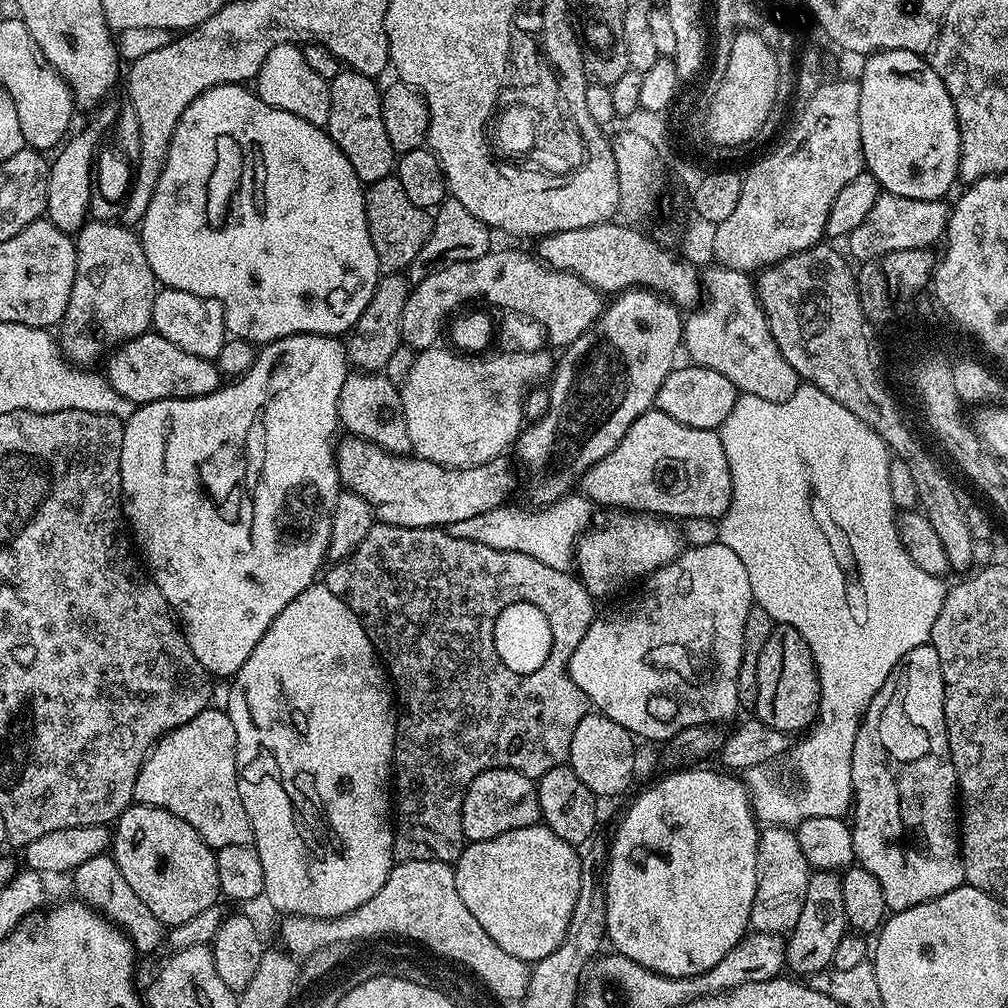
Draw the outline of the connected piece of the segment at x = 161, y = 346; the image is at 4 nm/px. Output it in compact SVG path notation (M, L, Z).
M154 330L143 332L133 340L126 340L111 349L107 364L106 379L109 388L118 390L122 398L130 398L133 406L159 400L189 400L209 396L222 386L220 369L213 361L198 354L186 354L186 350L174 346L174 342L162 338Z

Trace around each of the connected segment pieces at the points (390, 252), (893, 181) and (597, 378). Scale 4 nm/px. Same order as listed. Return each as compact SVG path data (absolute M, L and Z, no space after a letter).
M395 174L367 185L364 205L370 238L374 242L381 269L388 274L406 270L414 262L418 250L422 250L430 238L433 213L429 209L414 206L410 198L406 198L406 190L402 190L402 182L398 182Z
M886 50L885 52L874 52L863 61L864 69L858 75L860 85L860 101L858 102L858 122L862 130L862 154L864 155L864 166L868 173L876 179L877 184L885 193L900 195L908 199L945 199L946 194L952 188L952 183L957 183L960 175L960 127L956 121L954 102L938 74L932 69L931 63L921 53L910 50Z
M629 288L617 295L600 317L572 344L563 349L550 377L550 410L521 431L514 453L529 476L528 496L533 505L547 506L563 500L594 462L602 462L630 430L633 422L656 403L656 395L677 367L676 351L682 348L682 312L667 296L651 288Z

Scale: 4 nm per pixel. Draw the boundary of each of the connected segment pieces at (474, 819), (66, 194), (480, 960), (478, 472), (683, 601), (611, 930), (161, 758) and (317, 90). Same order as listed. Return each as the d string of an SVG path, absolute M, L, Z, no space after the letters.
M509 768L486 770L478 774L474 782L470 782L464 795L460 817L462 818L460 829L464 831L464 840L468 842L498 838L498 834L506 834L510 830L518 830L531 824L539 824L542 817L538 806L536 780Z
M111 100L101 103L92 113L92 122L76 136L71 135L51 159L47 176L46 218L63 232L75 234L87 223L90 200L94 198L94 163L101 130L112 125L118 106Z
M440 860L397 863L386 882L382 882L382 890L378 890L370 902L358 906L358 910L350 910L350 914L344 916L344 922L366 922L362 924L366 930L401 933L405 941L425 944L429 953L444 952L456 956L456 964L468 967L467 971L500 1000L520 1002L528 993L529 961L506 954L506 950L502 950L502 946L474 922L474 914L470 914L462 898L458 898L456 870L452 864Z
M345 435L336 445L336 469L347 491L372 504L373 517L381 524L403 528L438 528L474 514L486 514L501 507L516 484L507 459L491 460L473 468L447 468L438 462L421 460L415 454L387 452L360 436Z
M719 542L707 544L706 546L685 547L675 560L662 566L658 571L652 573L643 581L640 596L625 602L621 608L616 608L604 615L597 615L592 621L590 629L582 638L582 642L574 650L568 663L568 672L571 680L583 693L587 694L591 705L614 722L622 726L633 737L644 740L661 740L667 742L672 740L678 733L687 728L693 728L699 724L710 724L713 726L723 725L723 720L731 718L735 712L741 711L740 699L738 698L738 666L742 662L742 630L746 626L746 614L754 607L752 591L750 590L750 578L746 574L746 566L738 559L738 554L730 550L730 546Z
M685 766L685 767L683 767L683 768L681 768L681 769L679 769L679 770L672 770L672 771L669 771L669 772L668 772L668 773L667 773L667 774L664 774L664 775L668 775L668 776L664 776L664 777L662 777L662 778L661 778L661 780L656 780L656 781L654 781L654 782L653 782L653 784L652 784L652 785L650 785L650 786L649 786L649 788L644 788L644 789L642 789L642 790L641 790L641 792L640 792L640 793L638 793L638 794L637 794L637 796L636 796L636 797L634 797L634 798L633 798L633 800L632 800L632 801L630 801L630 802L629 802L629 804L628 804L628 809L626 809L626 810L625 810L625 812L624 812L624 813L622 813L622 814L621 814L621 816L620 816L620 821L618 821L618 822L617 822L617 824L616 824L616 829L614 829L614 830L613 830L613 832L612 832L612 840L611 840L611 839L610 839L610 843L609 843L609 844L608 844L608 862L607 862L607 865L606 865L606 871L605 871L605 873L604 873L604 875L603 875L603 877L602 877L602 879L603 879L603 882L604 882L604 893L605 893L605 894L606 894L606 940L607 940L607 943L608 943L608 944L609 944L609 945L611 945L611 944L613 944L613 946L614 946L614 947L616 947L616 948L613 948L613 949L615 949L615 951L616 951L616 952L617 952L617 953L619 953L619 955L622 955L622 956L625 956L625 957L626 957L626 958L630 958L630 959L631 959L631 960L633 960L633 961L634 961L634 962L638 962L638 966L642 966L642 967L643 967L643 968L648 968L648 969L650 969L650 971L651 971L651 972L657 972L657 974L658 974L658 975L660 975L660 976L673 976L673 977L674 977L674 978L686 978L686 977L687 977L687 976L700 976L700 975L701 975L701 974L702 974L702 973L703 973L703 972L708 972L708 971L709 971L709 970L710 970L710 969L712 969L712 968L713 968L713 967L714 967L714 966L718 966L718 962L722 962L722 958L726 958L726 954L730 954L730 950L734 950L734 946L735 946L735 945L736 945L736 943L738 943L738 942L739 942L739 941L740 941L740 940L741 940L741 939L742 939L742 937L744 937L744 935L745 935L745 934L746 934L746 933L747 933L747 932L748 932L748 931L749 931L749 928L750 928L750 925L749 925L749 923L748 923L748 919L749 919L749 918L750 918L750 910L751 910L751 909L752 909L752 907L753 907L753 906L754 906L754 894L755 894L755 893L756 893L756 867L757 867L757 866L758 866L758 846L759 846L759 845L760 845L760 834L761 834L761 829L760 829L760 828L759 828L759 827L758 827L758 821L757 821L757 818L756 818L756 814L755 814L755 812L753 812L753 811L752 811L752 800L751 800L751 798L750 798L750 797L748 797L748 787L746 787L746 786L745 786L745 785L744 785L744 782L743 782L743 779L741 779L741 777L740 777L740 776L739 776L739 775L736 775L736 774L729 774L729 773L728 773L728 772L727 772L727 771L724 771L724 770L719 770L719 771L720 771L720 772L715 772L715 770L714 770L714 769L712 769L712 768L708 768L708 767L712 767L712 766Z
M209 706L190 722L167 732L161 740L156 741L134 782L134 800L135 803L146 804L149 808L165 808L170 814L182 818L182 822L198 830L198 834L213 850L222 846L252 844L254 830L246 814L246 806L242 806L242 798L238 794L234 722L230 722L227 711L220 709L219 712L216 706Z
M295 44L274 46L270 54L266 54L266 62L262 62L260 72L254 81L254 91L262 102L274 106L278 110L286 110L286 114L298 114L298 118L306 118L306 122L327 125L330 114L329 81L318 78L310 65L306 63L303 47Z

